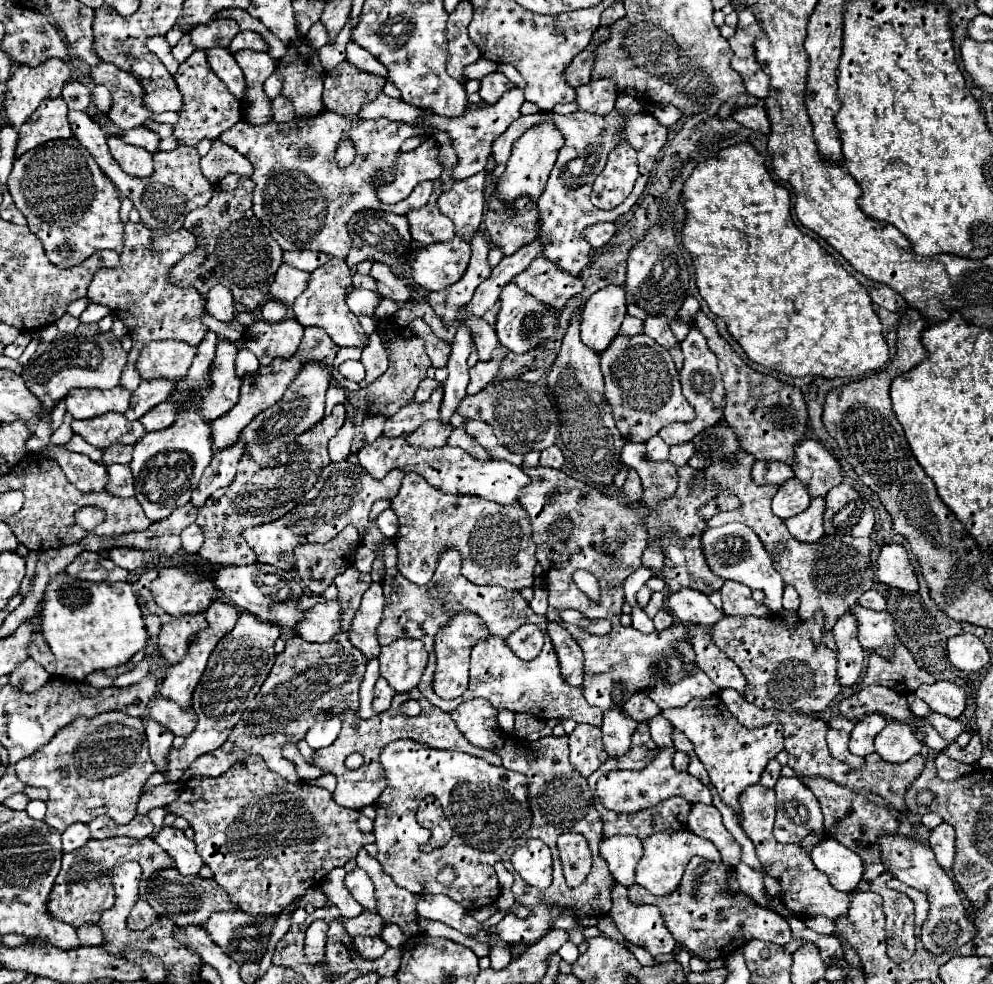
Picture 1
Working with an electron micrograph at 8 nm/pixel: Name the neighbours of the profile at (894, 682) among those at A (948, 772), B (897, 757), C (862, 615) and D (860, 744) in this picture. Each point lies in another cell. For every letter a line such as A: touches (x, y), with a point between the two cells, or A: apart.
A: apart
B: apart
C: touches (882, 654)
D: apart

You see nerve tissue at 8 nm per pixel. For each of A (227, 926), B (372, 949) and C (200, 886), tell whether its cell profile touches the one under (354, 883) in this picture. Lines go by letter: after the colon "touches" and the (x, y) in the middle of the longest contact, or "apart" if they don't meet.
A: apart
B: apart
C: apart

